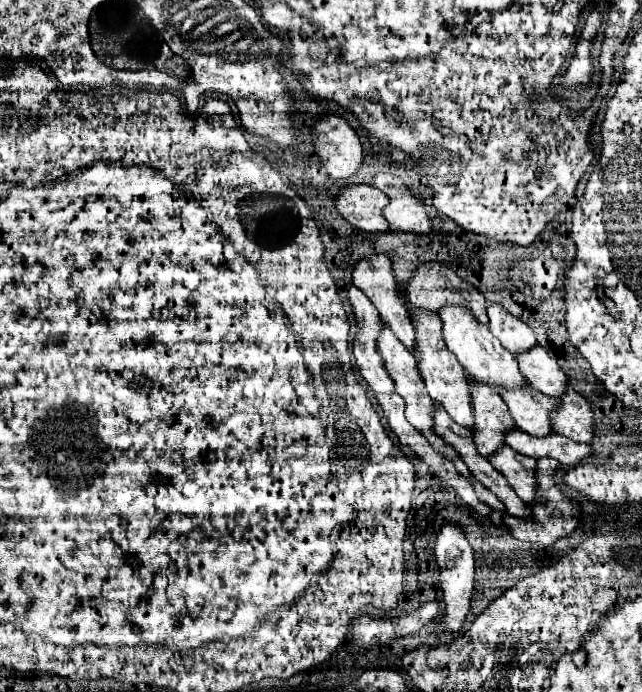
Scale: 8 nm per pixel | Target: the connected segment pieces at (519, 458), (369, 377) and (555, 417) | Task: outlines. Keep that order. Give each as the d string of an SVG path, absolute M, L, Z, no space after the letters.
M499 448L497 454L491 456L491 464L509 480L513 490L523 502L531 502L535 496L535 458L517 454L513 448Z
M353 284L345 288L349 302L357 314L357 338L353 346L353 354L359 366L361 376L369 384L369 388L377 394L387 394L395 392L393 380L383 368L383 358L377 352L377 338L379 338L379 328L383 328L381 316L377 308L371 304L371 300Z
M567 388L561 396L561 406L551 414L553 430L575 442L591 444L595 436L595 420L589 402L577 394L573 388Z

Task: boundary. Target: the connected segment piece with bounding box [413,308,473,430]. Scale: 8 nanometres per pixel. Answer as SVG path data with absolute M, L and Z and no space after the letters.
M413 308L413 328L417 334L417 348L415 348L415 358L419 362L419 372L423 374L425 386L429 396L447 410L447 414L461 424L463 428L471 430L471 420L473 420L473 408L471 408L471 398L469 398L469 380L467 374L463 372L463 366L459 360L455 360L455 354L449 352L443 334L441 334L441 320L439 316Z

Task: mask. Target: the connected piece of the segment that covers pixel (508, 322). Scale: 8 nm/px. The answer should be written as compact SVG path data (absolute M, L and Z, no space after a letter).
M493 304L487 308L489 314L489 330L491 334L513 354L527 352L537 344L533 330L519 318L507 314L501 306Z

